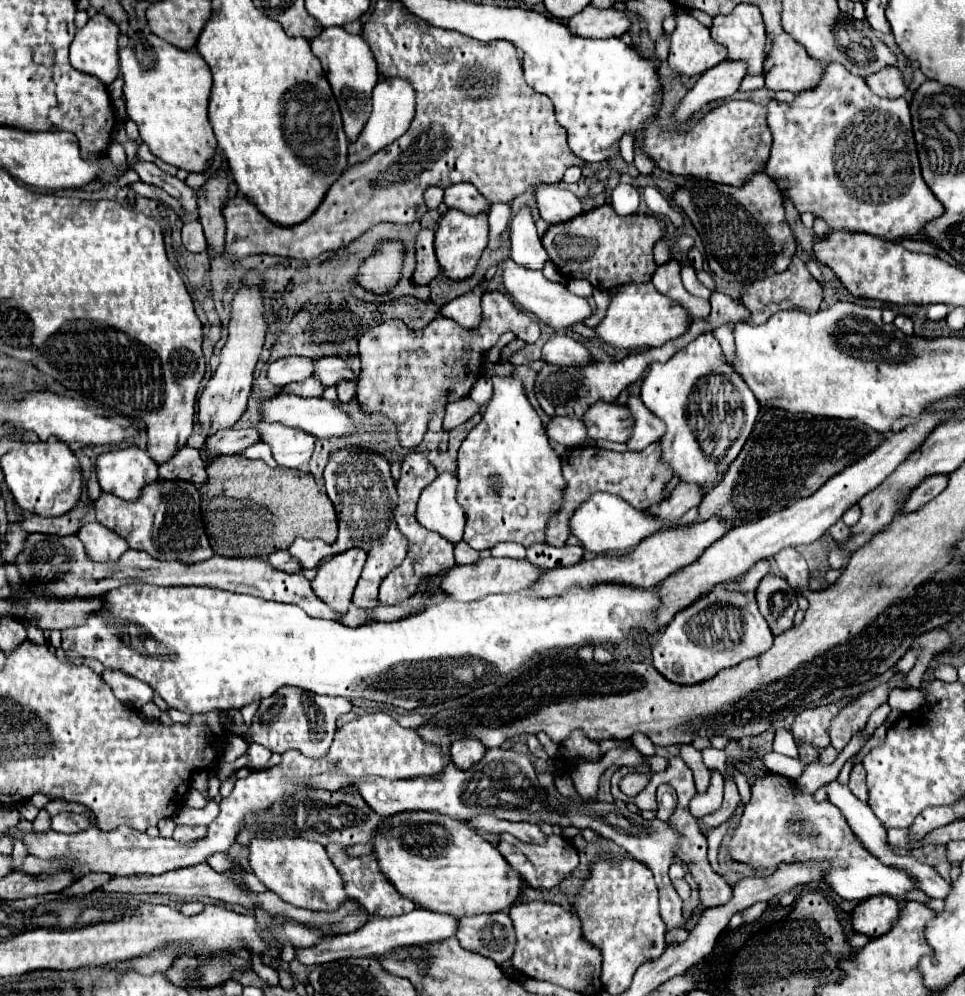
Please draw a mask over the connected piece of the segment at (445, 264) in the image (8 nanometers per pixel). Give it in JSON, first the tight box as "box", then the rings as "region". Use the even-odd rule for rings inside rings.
{"box":[436,210,488,280],"region":[[[448,210],[448,214],[442,216],[436,232],[436,258],[442,268],[442,272],[450,280],[464,280],[470,278],[476,270],[476,264],[488,244],[488,216],[478,214],[478,216],[468,216],[460,210]]]}

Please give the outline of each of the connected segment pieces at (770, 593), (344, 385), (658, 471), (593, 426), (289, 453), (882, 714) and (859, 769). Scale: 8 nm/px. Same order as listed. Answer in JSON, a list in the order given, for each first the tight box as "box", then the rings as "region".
[{"box":[756,574,798,636],"region":[[[768,574],[762,578],[758,590],[756,590],[758,606],[762,616],[766,618],[770,630],[774,636],[788,630],[792,626],[794,614],[798,610],[796,594],[792,586],[786,582],[786,578],[778,574]]]},{"box":[336,382,356,402],"region":[[[340,382],[336,388],[340,402],[352,402],[352,398],[356,396],[356,382]]]},{"box":[546,444,672,548],"region":[[[650,444],[642,452],[610,452],[610,450],[600,450],[600,448],[574,448],[568,450],[568,454],[562,454],[562,472],[568,482],[564,490],[564,504],[558,514],[552,516],[548,528],[546,528],[546,540],[548,544],[562,548],[566,546],[568,536],[572,534],[568,530],[568,518],[572,518],[572,510],[588,498],[588,494],[594,492],[608,492],[624,498],[630,502],[636,510],[646,510],[648,506],[654,506],[666,498],[666,484],[672,480],[672,472],[664,462],[660,462],[660,446]]]},{"box":[582,402,632,442],"region":[[[596,402],[584,412],[582,422],[588,426],[588,438],[626,442],[632,434],[632,414],[618,402]]]},{"box":[258,422,316,468],"region":[[[258,422],[258,426],[260,426],[262,440],[272,448],[274,460],[280,466],[302,468],[308,464],[316,442],[312,434],[280,424],[268,424],[268,422]]]},{"box":[864,702,890,734],"region":[[[884,702],[880,708],[876,708],[872,714],[870,714],[870,720],[868,720],[868,726],[864,728],[864,732],[868,734],[868,732],[872,732],[872,730],[876,730],[884,720],[886,720],[886,716],[890,714],[890,706],[888,702]]]},{"box":[848,764,868,802],"region":[[[856,764],[852,768],[848,786],[856,798],[860,798],[862,802],[868,802],[868,790],[866,790],[866,778],[864,778],[864,766],[862,764]]]}]

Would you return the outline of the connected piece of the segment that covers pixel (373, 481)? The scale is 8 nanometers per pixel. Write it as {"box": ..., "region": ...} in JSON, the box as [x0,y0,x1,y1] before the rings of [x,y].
{"box":[290,446,408,608],"region":[[[346,446],[332,452],[324,468],[324,480],[328,498],[332,500],[338,514],[340,524],[338,540],[332,546],[328,546],[322,540],[306,542],[304,538],[296,538],[294,544],[290,546],[290,554],[298,558],[304,568],[316,568],[318,562],[322,562],[328,556],[342,554],[350,548],[362,548],[368,554],[368,560],[361,573],[360,585],[354,590],[352,602],[360,608],[372,608],[376,606],[378,586],[382,578],[386,578],[390,570],[400,566],[408,552],[408,542],[404,534],[400,534],[394,520],[394,506],[398,502],[398,494],[396,482],[390,474],[390,462],[382,454],[376,454],[372,450]]]}

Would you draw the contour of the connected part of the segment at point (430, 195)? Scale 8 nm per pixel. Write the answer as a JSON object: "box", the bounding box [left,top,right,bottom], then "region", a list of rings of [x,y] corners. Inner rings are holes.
{"box":[424,186,444,210],"region":[[[432,186],[432,188],[428,188],[428,190],[426,190],[424,200],[426,200],[426,206],[428,206],[428,208],[436,210],[436,208],[442,204],[442,200],[444,200],[444,190],[442,190],[442,188]]]}

